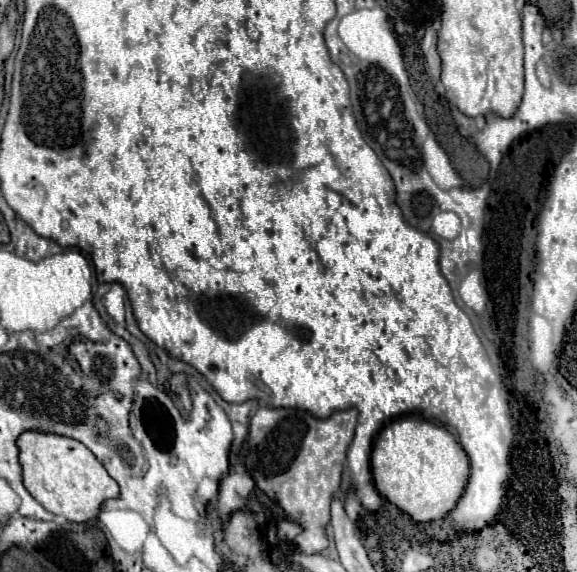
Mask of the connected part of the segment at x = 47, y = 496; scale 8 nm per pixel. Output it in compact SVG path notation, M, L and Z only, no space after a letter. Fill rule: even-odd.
M30 431L22 433L18 447L20 465L24 469L24 487L38 503L44 505L44 509L54 515L62 515L64 519L74 523L86 523L100 515L102 505L108 499L120 497L118 483L80 441Z

